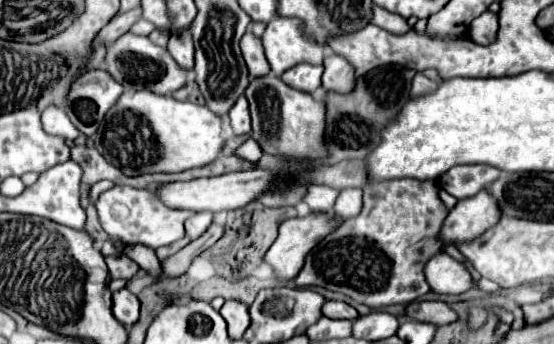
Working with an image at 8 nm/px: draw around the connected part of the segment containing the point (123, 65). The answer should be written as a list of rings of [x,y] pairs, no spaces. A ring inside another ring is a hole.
[[[125,32],[111,46],[107,46],[105,64],[107,64],[105,70],[125,90],[151,90],[155,94],[169,96],[177,88],[181,88],[185,84],[185,80],[187,80],[187,70],[181,70],[173,62],[171,54],[165,48],[155,46],[147,36],[137,36],[137,34],[131,34],[131,32]]]

